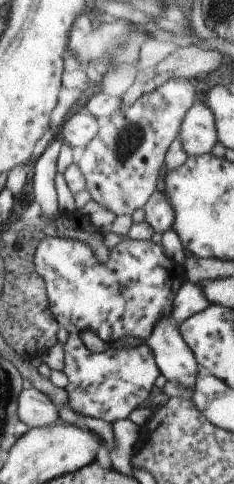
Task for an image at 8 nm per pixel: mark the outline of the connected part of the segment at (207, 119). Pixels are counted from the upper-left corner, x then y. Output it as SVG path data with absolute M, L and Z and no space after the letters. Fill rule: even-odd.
M205 102L195 103L186 112L177 139L187 156L207 154L217 144L214 116Z

